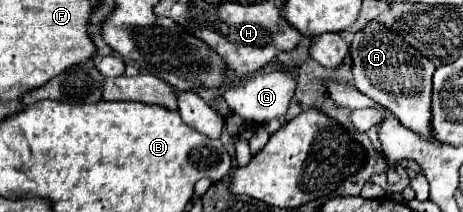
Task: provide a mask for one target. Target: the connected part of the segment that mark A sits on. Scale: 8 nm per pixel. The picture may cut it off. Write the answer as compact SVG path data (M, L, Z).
M368 23L362 31L354 35L352 47L354 61L354 81L356 89L370 99L376 99L382 107L396 115L404 127L416 131L416 135L428 135L428 139L436 139L432 135L432 75L434 63L420 55L414 47L410 47L400 35L394 35L380 27L378 23Z

